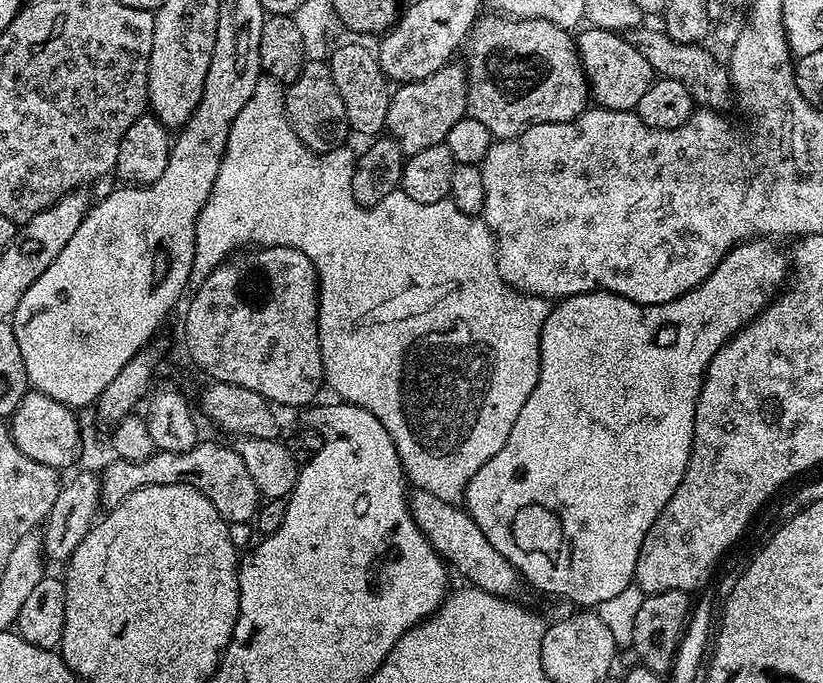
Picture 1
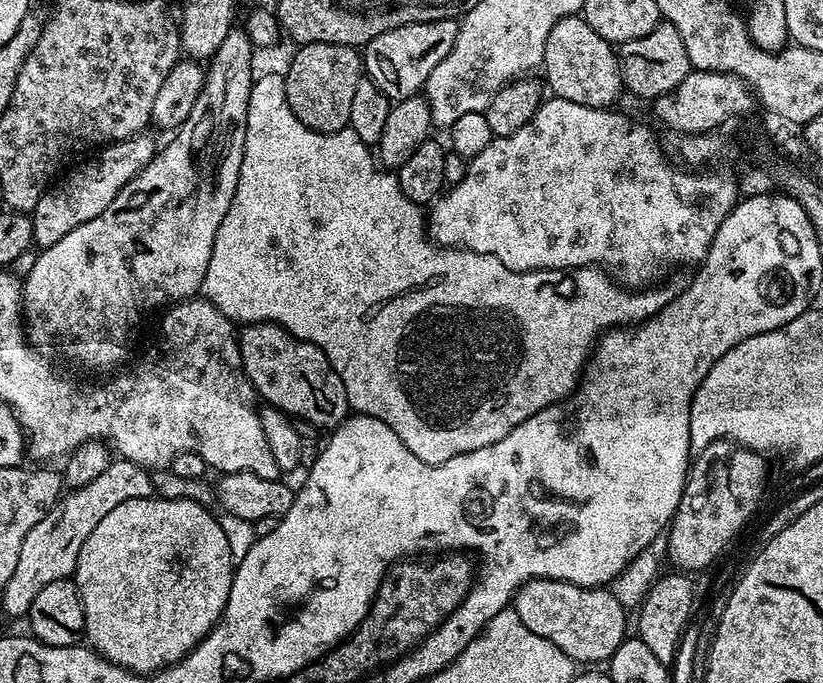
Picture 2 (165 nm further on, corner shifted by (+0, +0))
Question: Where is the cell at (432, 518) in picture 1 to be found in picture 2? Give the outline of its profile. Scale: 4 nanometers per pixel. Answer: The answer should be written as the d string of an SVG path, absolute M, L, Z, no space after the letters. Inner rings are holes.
M527 580L516 590L514 607L528 630L549 639L580 666L607 662L626 638L629 613L604 586L583 588L565 580Z

